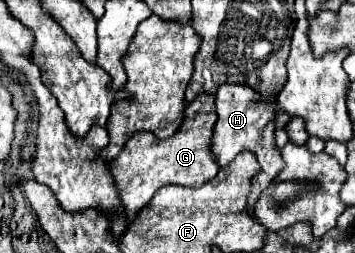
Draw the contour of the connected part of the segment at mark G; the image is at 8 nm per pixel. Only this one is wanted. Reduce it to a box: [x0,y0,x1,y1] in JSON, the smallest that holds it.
[113,93,219,223]

